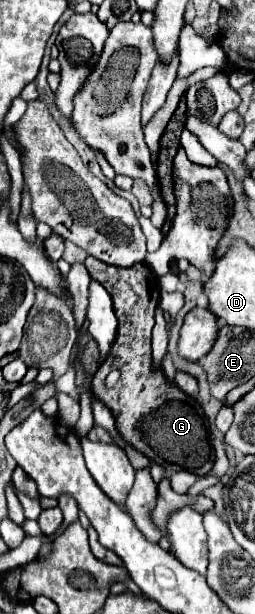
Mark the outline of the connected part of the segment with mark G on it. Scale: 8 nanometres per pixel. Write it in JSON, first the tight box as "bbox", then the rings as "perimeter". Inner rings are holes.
{"bbox":[84,257,212,473],"perimeter":[[[86,257],[84,265],[90,277],[102,283],[110,293],[114,313],[118,317],[116,343],[112,343],[112,351],[108,353],[106,369],[100,367],[92,379],[96,399],[112,411],[120,437],[144,453],[152,463],[158,463],[172,473],[182,469],[198,471],[210,461],[212,455],[200,403],[192,395],[186,395],[174,381],[168,381],[160,367],[152,365],[150,337],[154,327],[154,309],[160,301],[160,283],[156,273],[146,263],[136,263],[122,269],[106,265],[96,257]],[[114,368],[120,369],[122,376],[114,388],[106,389],[104,379]]]}

